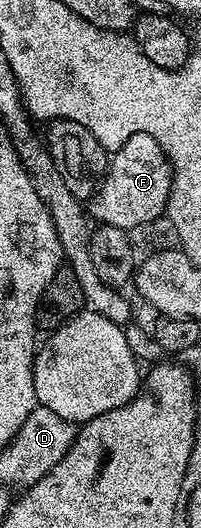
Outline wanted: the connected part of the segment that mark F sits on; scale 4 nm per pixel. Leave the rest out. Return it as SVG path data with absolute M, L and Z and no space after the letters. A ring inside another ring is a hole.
M146 133L134 134L122 148L114 151L109 157L109 169L101 178L97 191L87 204L87 212L98 225L110 224L116 228L134 230L149 224L152 220L162 219L168 206L169 191L172 188L173 168L159 142Z

